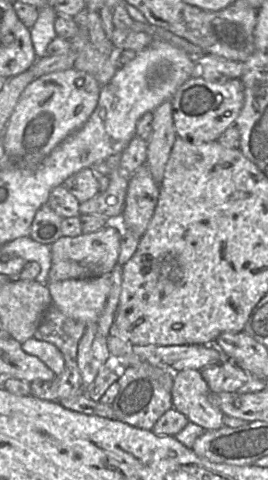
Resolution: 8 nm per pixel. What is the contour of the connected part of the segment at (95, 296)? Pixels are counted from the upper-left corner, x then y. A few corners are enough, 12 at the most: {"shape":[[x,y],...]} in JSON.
{"shape":[[111,273],[46,282],[64,315],[96,323],[109,296]]}

